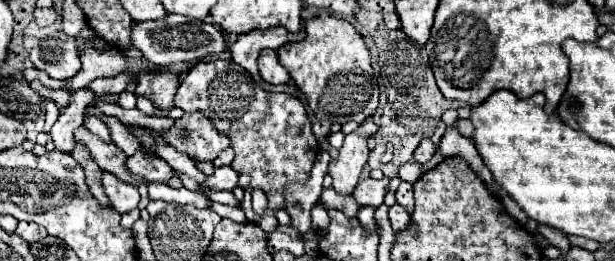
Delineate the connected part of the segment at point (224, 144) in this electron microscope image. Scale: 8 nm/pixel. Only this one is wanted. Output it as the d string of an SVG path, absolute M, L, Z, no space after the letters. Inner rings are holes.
M188 112L180 120L172 124L166 132L158 132L158 136L174 146L178 152L188 154L194 162L214 162L214 158L230 146L228 136L216 132L214 122L204 116L204 112ZM188 128L190 138L182 140L180 130Z

